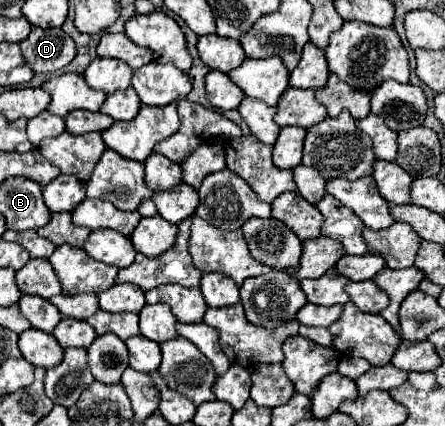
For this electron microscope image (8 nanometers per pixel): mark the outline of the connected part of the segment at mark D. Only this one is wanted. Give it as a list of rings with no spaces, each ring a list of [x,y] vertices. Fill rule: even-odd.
[[[31,27],[31,35],[21,41],[21,53],[35,73],[47,73],[71,63],[77,49],[73,39],[61,27]]]

